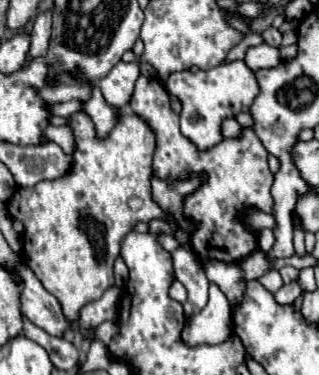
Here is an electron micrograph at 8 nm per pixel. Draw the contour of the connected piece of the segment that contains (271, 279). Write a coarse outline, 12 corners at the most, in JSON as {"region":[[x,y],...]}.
{"region":[[277,270],[257,278],[269,292],[277,292],[283,280]]}

